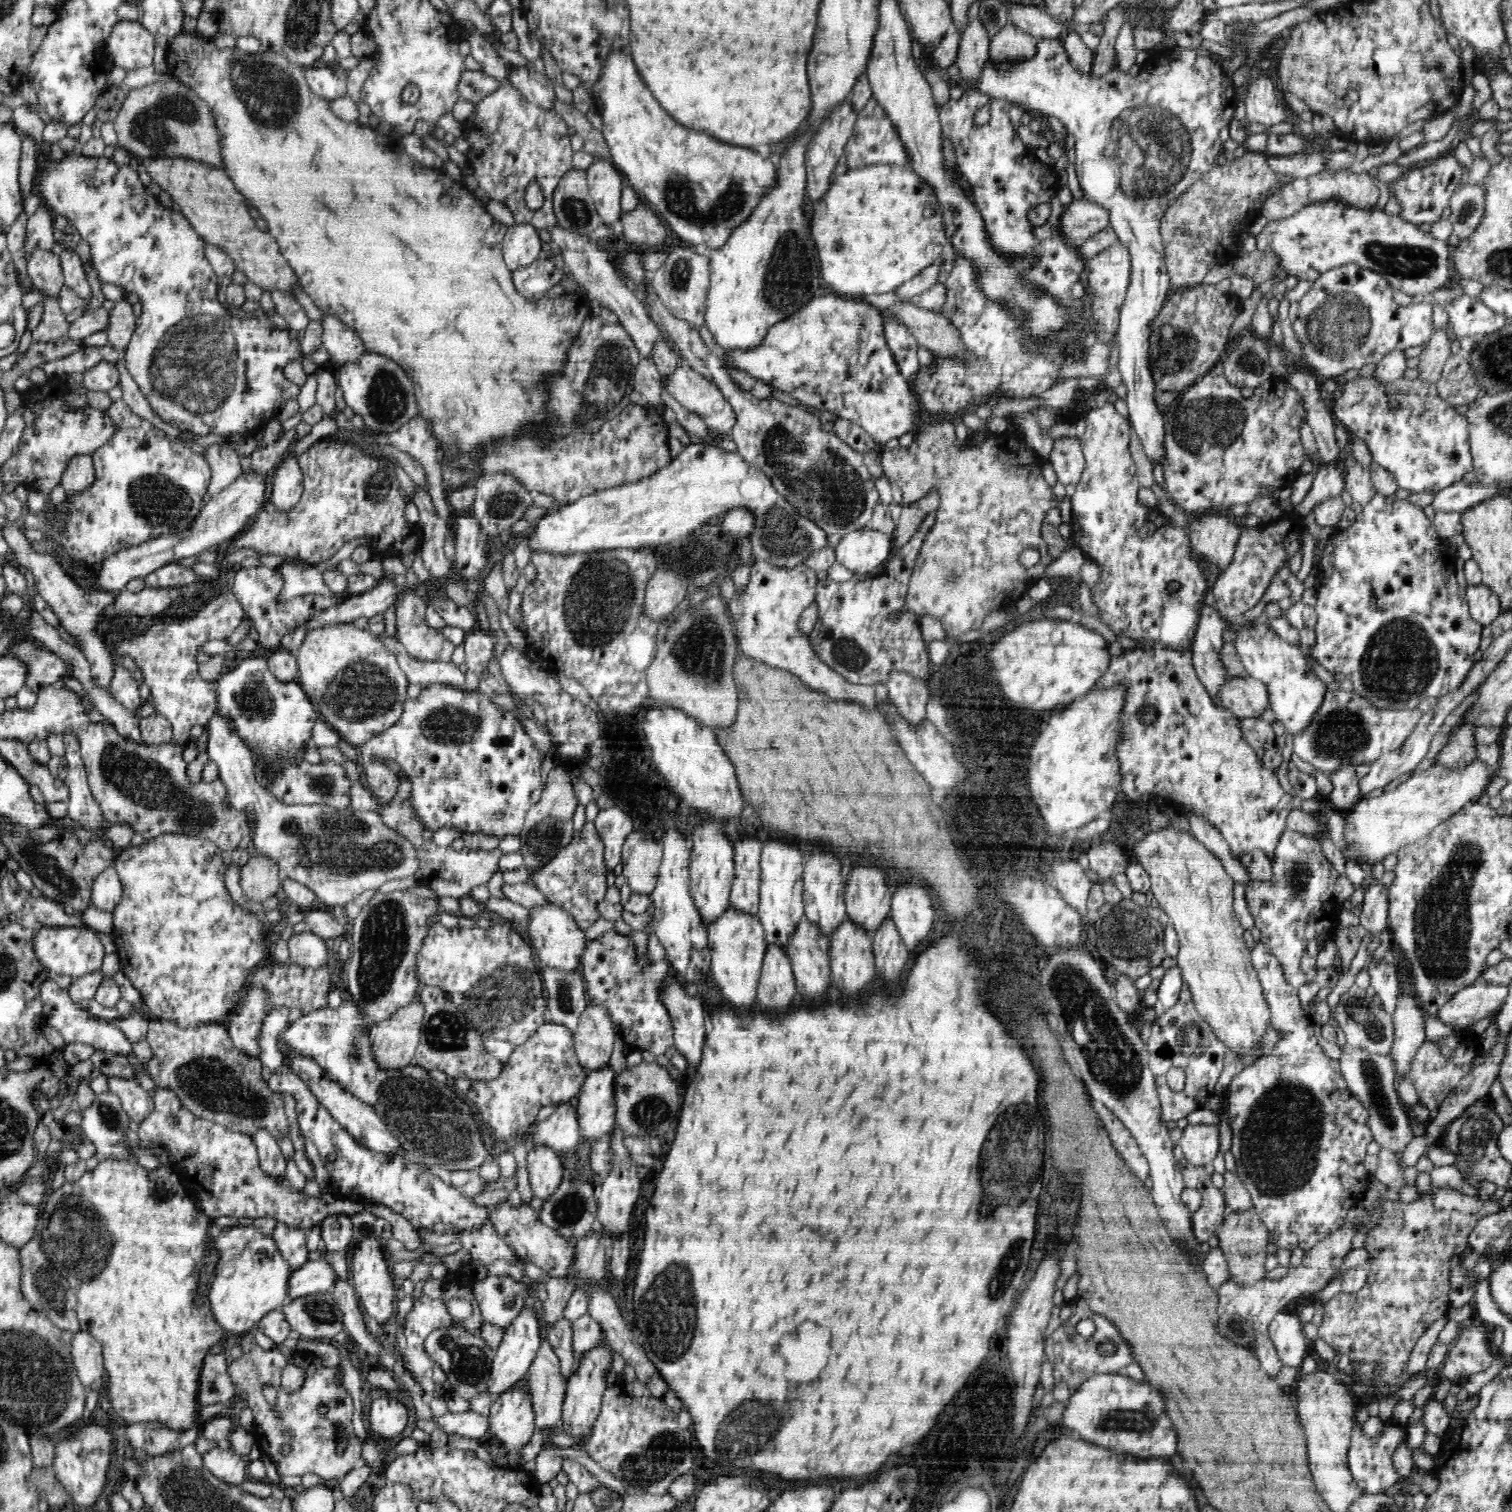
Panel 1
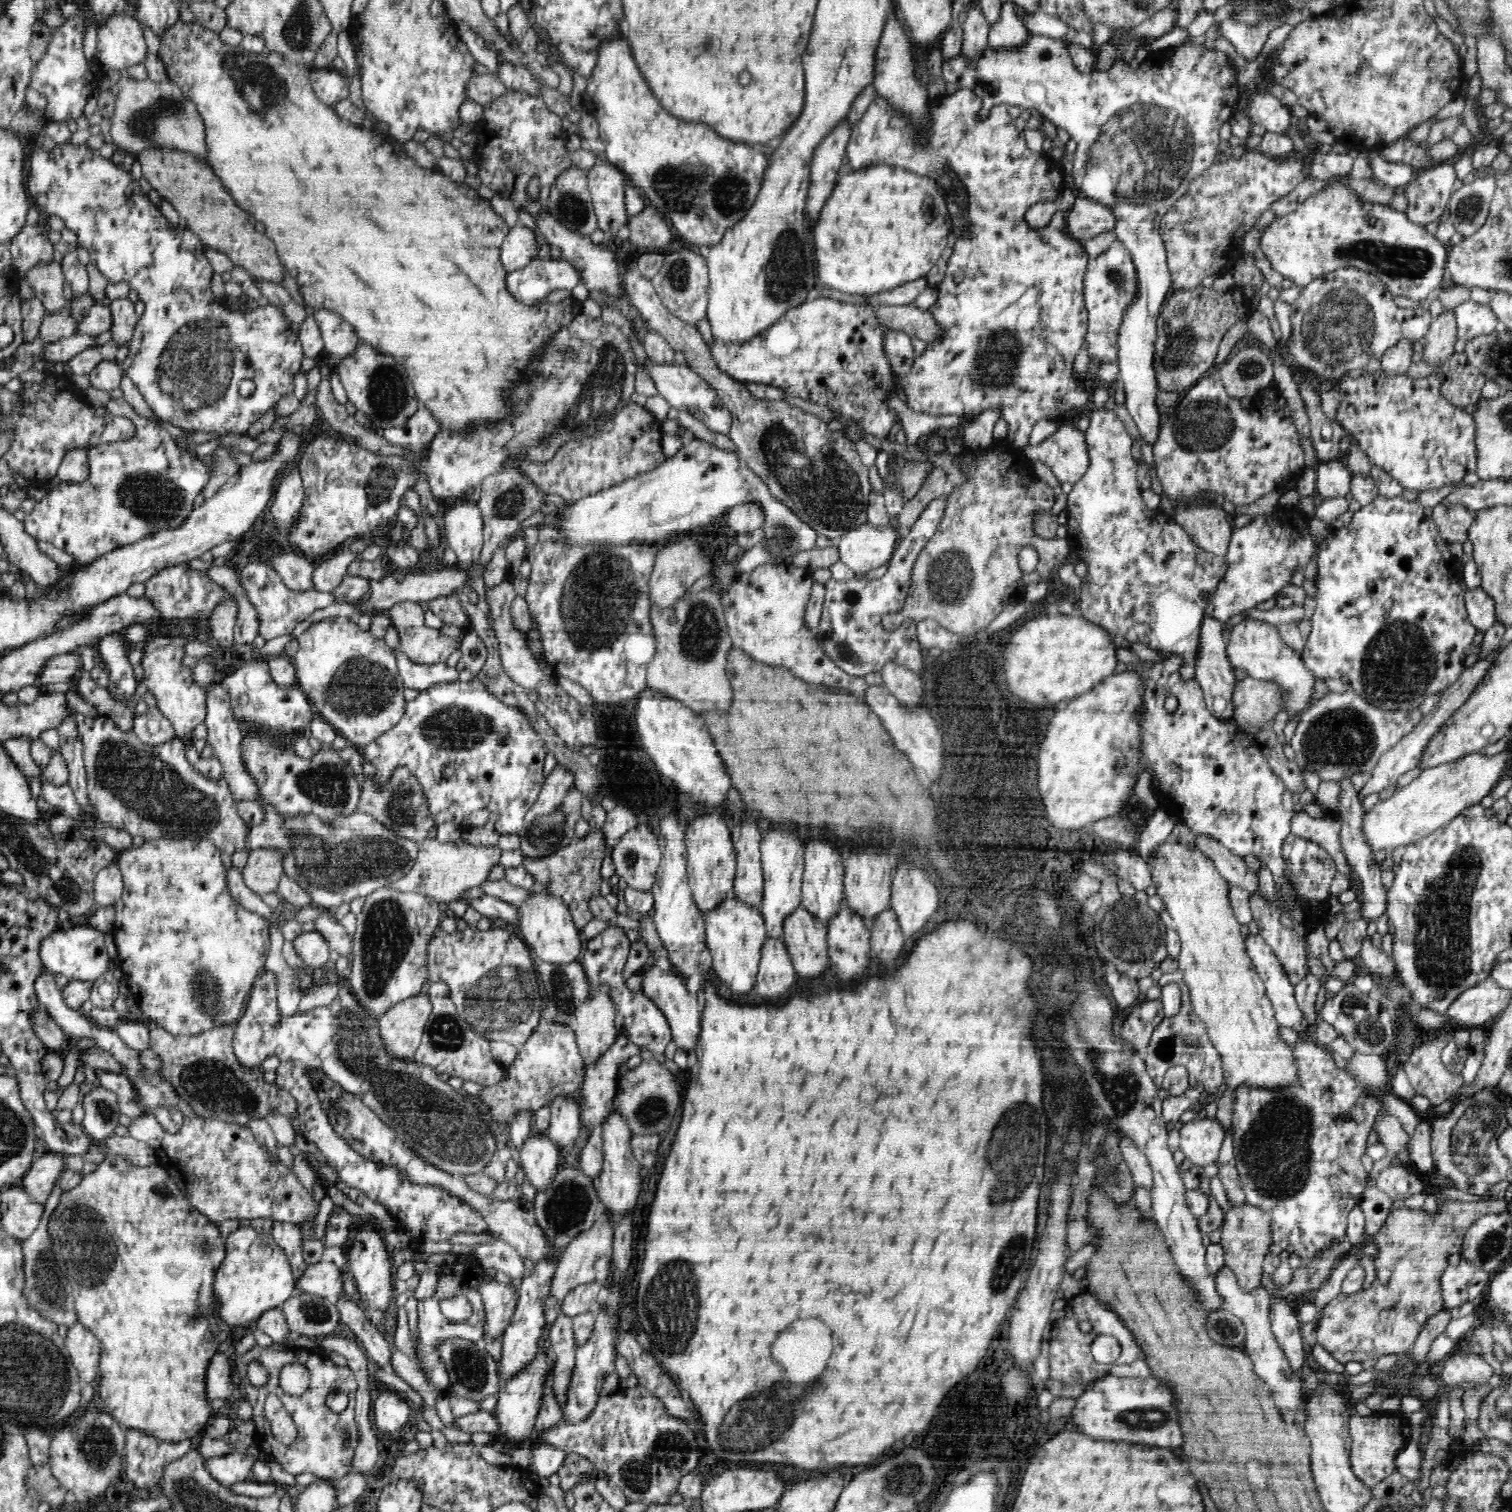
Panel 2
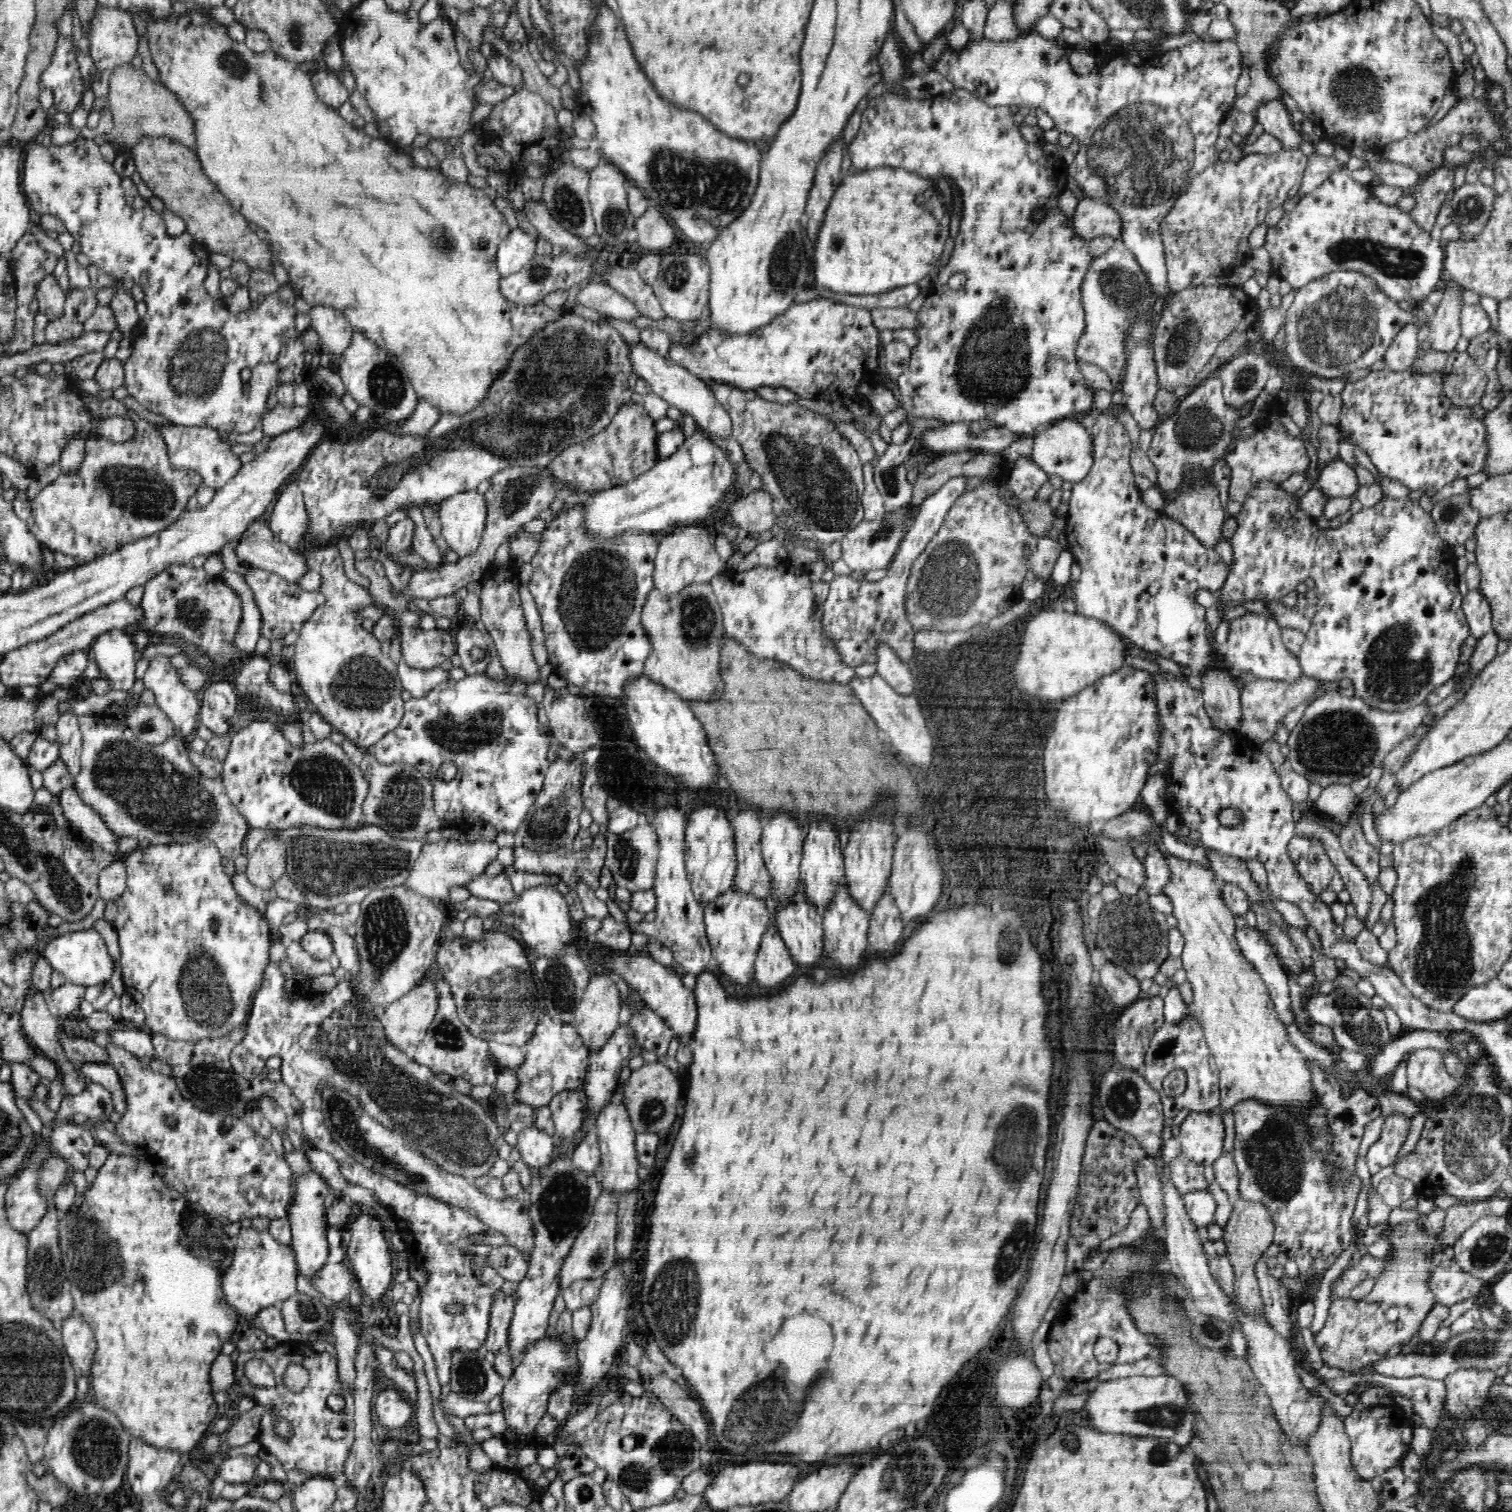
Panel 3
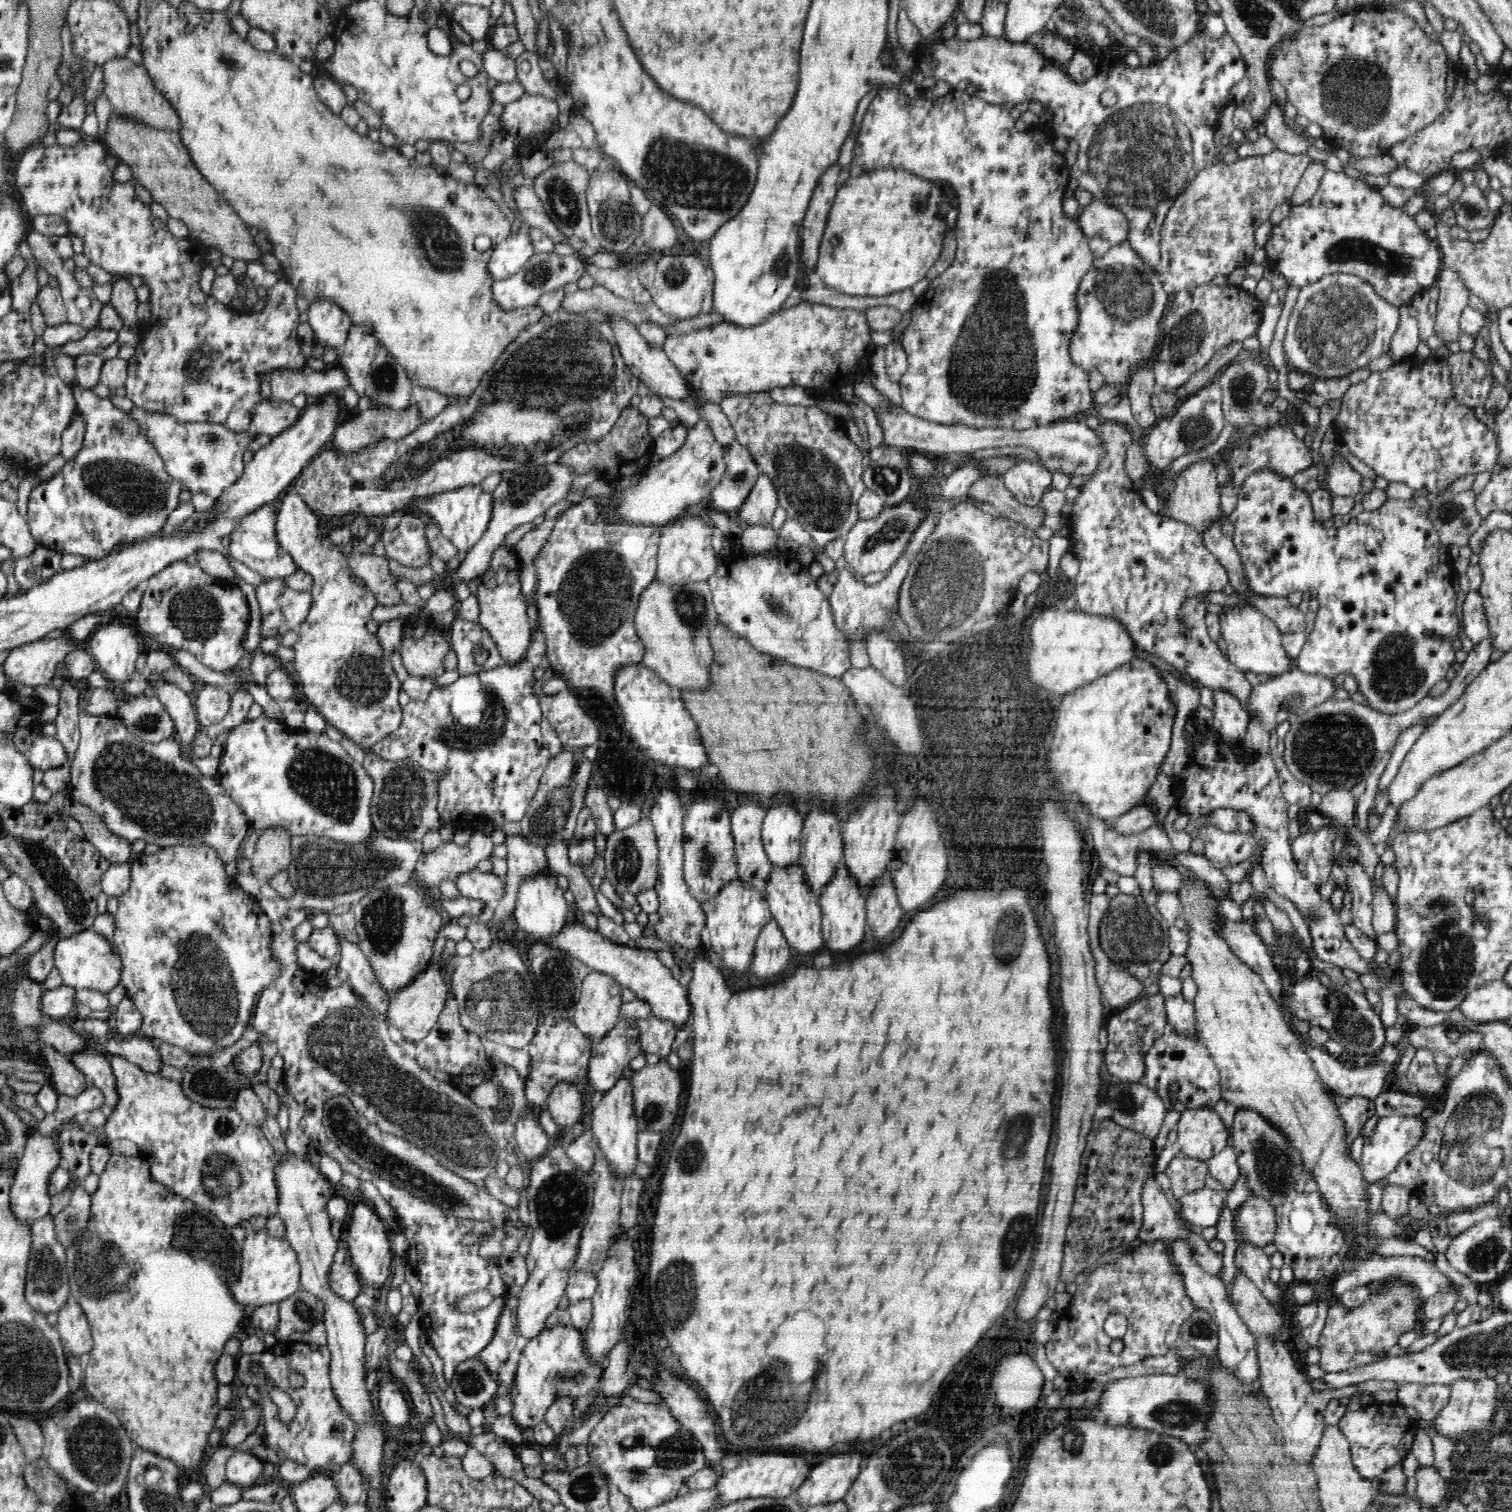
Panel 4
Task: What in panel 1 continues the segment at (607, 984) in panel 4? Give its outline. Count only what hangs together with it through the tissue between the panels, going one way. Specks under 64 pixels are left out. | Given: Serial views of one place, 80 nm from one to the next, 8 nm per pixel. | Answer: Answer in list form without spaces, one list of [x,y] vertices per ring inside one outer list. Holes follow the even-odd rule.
[[[586,1006],[574,1032],[577,1061],[586,1072],[602,1071],[609,1064],[617,1038],[614,1029],[601,1006]]]

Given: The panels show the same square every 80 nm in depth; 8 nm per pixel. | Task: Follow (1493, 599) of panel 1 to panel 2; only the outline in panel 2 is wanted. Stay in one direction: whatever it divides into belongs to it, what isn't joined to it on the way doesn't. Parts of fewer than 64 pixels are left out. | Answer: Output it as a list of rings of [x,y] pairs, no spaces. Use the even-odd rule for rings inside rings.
[[[1481,587],[1465,592],[1465,606],[1477,632],[1484,633],[1497,622],[1495,601]]]

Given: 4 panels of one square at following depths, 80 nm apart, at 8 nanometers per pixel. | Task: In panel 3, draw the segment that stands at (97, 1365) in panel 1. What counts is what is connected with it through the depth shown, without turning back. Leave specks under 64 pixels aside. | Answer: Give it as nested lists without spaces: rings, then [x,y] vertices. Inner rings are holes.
[[[74,1310],[74,1313],[62,1321],[61,1335],[72,1366],[88,1377],[97,1347],[90,1326]]]

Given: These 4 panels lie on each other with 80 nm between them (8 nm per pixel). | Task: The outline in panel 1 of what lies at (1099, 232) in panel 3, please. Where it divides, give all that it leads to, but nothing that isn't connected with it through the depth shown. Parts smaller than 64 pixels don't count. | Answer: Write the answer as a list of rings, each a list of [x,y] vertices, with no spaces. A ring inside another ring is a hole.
[[[1084,198],[1066,206],[1058,225],[1064,240],[1075,247],[1082,246],[1106,226],[1111,226],[1108,212]]]

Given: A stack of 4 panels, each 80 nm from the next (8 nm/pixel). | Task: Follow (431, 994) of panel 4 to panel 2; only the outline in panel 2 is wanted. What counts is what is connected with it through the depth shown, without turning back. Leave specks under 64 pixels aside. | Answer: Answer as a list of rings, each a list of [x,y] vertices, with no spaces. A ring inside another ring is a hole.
[[[426,989],[410,999],[396,1003],[377,1018],[385,1051],[394,1060],[410,1060],[421,1044],[421,1037],[431,1016],[432,1003]]]

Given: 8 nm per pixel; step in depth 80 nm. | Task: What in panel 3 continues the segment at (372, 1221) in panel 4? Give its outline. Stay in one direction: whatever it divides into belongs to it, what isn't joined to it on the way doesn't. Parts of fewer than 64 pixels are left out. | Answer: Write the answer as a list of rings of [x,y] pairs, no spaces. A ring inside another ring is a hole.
[[[363,1208],[362,1213],[347,1228],[344,1246],[346,1252],[345,1262],[351,1270],[354,1270],[352,1274],[358,1282],[359,1288],[362,1288],[362,1292],[368,1298],[380,1300],[388,1292],[390,1282],[392,1282],[392,1259],[390,1258],[392,1248],[386,1242],[382,1221],[368,1209]]]

